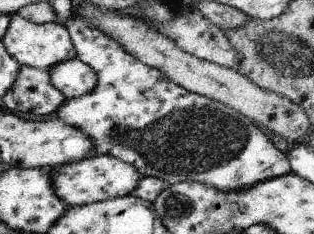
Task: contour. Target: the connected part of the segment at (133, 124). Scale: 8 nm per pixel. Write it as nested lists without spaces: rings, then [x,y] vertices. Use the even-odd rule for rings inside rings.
[[[73,16],[64,26],[68,30],[76,57],[85,64],[88,64],[97,73],[97,84],[93,87],[93,90],[90,90],[87,94],[65,99],[63,104],[56,110],[54,116],[66,122],[69,126],[77,128],[77,130],[80,130],[86,137],[89,137],[94,147],[94,152],[97,155],[103,154],[117,157],[127,164],[132,164],[138,170],[141,177],[155,177],[165,181],[169,185],[183,181],[197,181],[204,185],[214,186],[222,191],[239,190],[240,188],[253,186],[253,184],[257,184],[257,182],[263,182],[292,172],[288,156],[285,155],[284,152],[279,151],[279,149],[273,145],[273,142],[261,132],[257,124],[249,120],[244,114],[233,110],[229,106],[225,106],[222,102],[217,102],[206,96],[189,92],[182,86],[171,82],[160,70],[151,68],[149,65],[143,64],[143,62],[133,58],[133,55],[129,54],[118,42],[115,42],[111,37],[103,34],[99,29],[90,27],[79,17]]]

